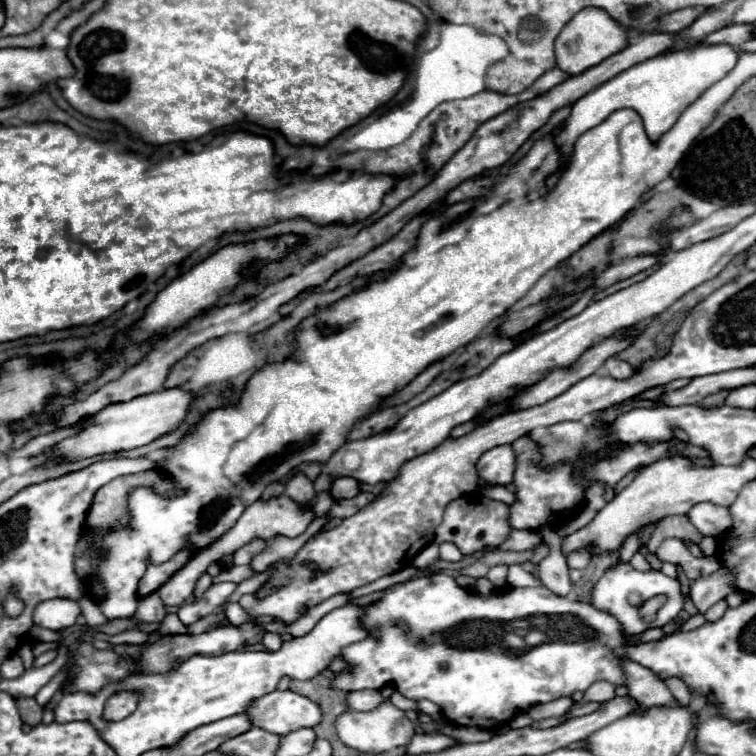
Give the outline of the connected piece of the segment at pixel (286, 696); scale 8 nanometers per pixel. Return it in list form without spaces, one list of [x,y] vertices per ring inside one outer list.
[[[289,690],[269,692],[253,700],[245,712],[253,726],[279,736],[321,722],[321,708],[313,700]]]

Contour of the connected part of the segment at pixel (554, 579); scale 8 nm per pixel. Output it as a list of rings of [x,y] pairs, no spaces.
[[[541,528],[543,542],[549,546],[549,554],[537,564],[537,576],[555,594],[567,596],[573,588],[569,580],[569,568],[561,554],[561,534],[553,528]]]

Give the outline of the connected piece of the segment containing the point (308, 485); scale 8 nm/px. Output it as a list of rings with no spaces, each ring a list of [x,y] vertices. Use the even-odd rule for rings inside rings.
[[[297,474],[293,476],[289,482],[287,482],[287,490],[285,494],[289,498],[293,498],[295,502],[301,502],[301,504],[307,504],[309,506],[309,500],[313,498],[313,482],[303,476],[303,474]]]

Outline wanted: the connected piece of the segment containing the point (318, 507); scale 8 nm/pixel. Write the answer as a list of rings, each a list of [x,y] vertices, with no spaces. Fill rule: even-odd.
[[[319,492],[317,502],[315,502],[313,510],[315,510],[315,514],[317,514],[317,516],[323,516],[323,514],[327,514],[327,512],[329,512],[331,504],[333,504],[333,498],[329,496],[329,492]]]

